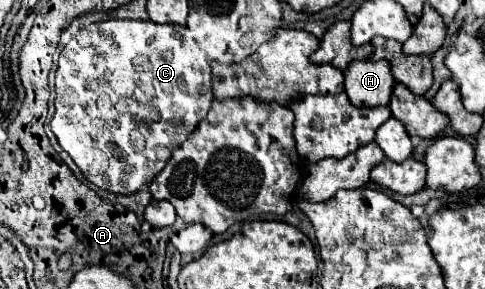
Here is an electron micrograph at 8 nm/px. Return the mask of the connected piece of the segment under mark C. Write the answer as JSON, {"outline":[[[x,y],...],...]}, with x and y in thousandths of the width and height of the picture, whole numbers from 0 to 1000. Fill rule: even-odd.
{"outline":[[[229,66],[229,73],[208,73],[208,80],[188,80],[175,87],[163,114],[146,128],[146,142],[130,163],[122,190],[122,225],[113,253],[113,398],[105,412],[105,453],[118,467],[122,502],[146,536],[155,571],[167,585],[167,599],[196,633],[200,647],[229,661],[229,668],[278,668],[291,647],[307,640],[307,626],[340,578],[340,564],[353,543],[353,522],[365,516],[386,467],[419,419],[431,391],[439,349],[439,315],[435,315],[435,232],[431,204],[423,183],[410,170],[410,156],[398,142],[394,114],[386,93],[373,87],[324,87],[315,73],[270,73],[270,66]]]}

